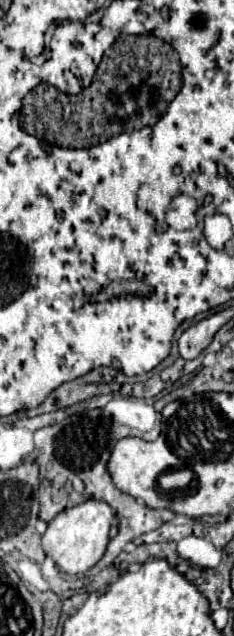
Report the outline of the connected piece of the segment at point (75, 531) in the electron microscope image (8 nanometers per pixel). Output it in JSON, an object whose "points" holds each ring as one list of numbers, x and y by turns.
{"points":[[86,500,78,506,62,510,52,522,48,522,48,530,42,536,42,548,48,556,54,558,58,568,66,574,82,574,90,570,106,552,106,544,110,540,108,532,114,520,114,512,106,502]]}

